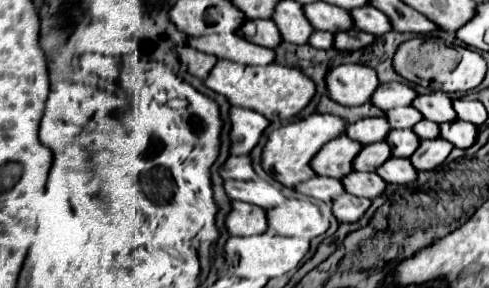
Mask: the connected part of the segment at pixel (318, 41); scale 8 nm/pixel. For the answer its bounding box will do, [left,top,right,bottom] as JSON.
[309,32,333,50]

